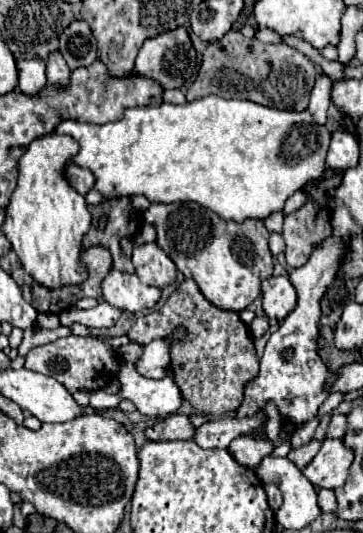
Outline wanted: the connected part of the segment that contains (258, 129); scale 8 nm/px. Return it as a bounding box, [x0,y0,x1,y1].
[55,96,331,222]

